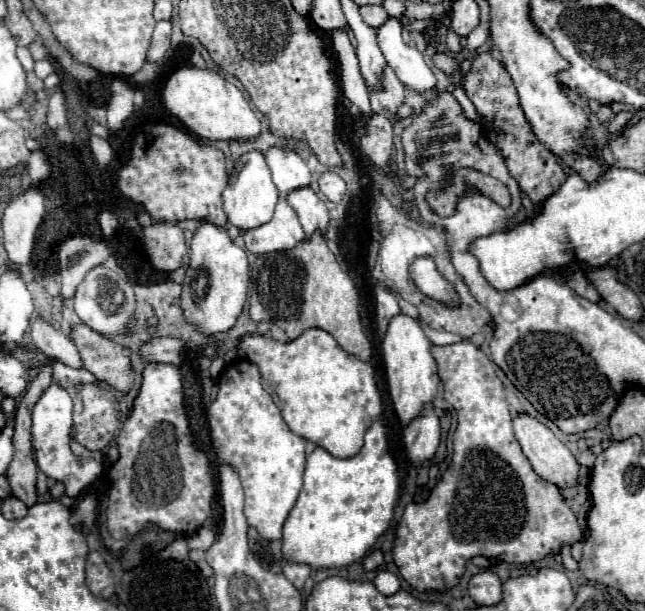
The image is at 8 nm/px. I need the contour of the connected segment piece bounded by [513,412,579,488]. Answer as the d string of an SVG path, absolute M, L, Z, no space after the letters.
M517 412L517 414L513 414L513 434L515 434L517 442L521 444L523 454L531 462L533 470L543 480L549 480L549 482L557 484L559 488L567 488L567 486L577 484L577 472L579 472L577 460L569 452L569 448L545 424L541 424L537 418L533 418L533 416L525 414L525 412Z

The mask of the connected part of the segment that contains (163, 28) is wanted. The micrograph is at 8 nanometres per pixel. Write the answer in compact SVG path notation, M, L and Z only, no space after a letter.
M161 20L155 26L153 40L151 40L151 46L149 46L149 52L147 52L147 62L151 62L151 64L163 62L169 46L171 46L171 22Z

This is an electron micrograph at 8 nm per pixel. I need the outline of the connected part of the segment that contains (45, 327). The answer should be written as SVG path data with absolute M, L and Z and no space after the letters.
M37 318L33 322L31 338L35 348L45 356L57 358L57 362L65 362L67 366L73 366L73 368L83 368L83 362L81 362L81 356L77 354L75 344L63 332L55 330L49 322L43 322L41 318Z

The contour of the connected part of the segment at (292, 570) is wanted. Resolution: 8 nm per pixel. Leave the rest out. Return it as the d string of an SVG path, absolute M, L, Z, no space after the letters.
M285 564L283 566L283 574L285 574L285 578L295 586L295 588L303 588L303 584L305 584L305 580L309 578L309 574L311 574L311 568L309 566L301 566L301 564Z

